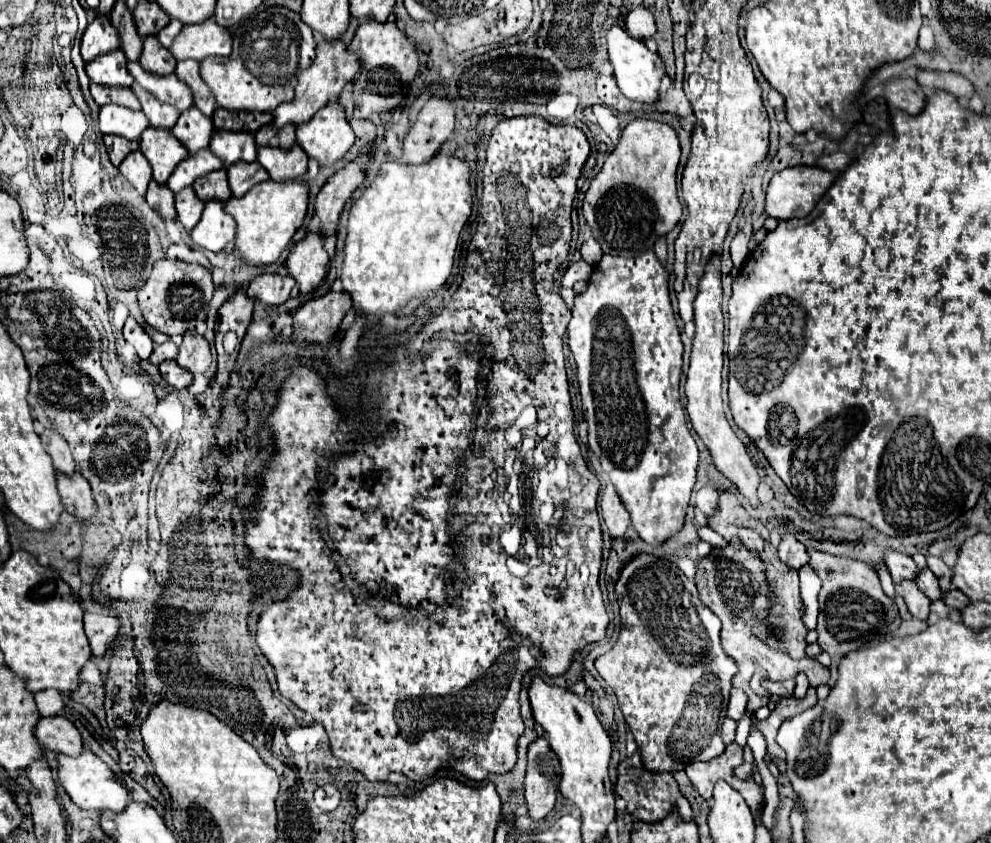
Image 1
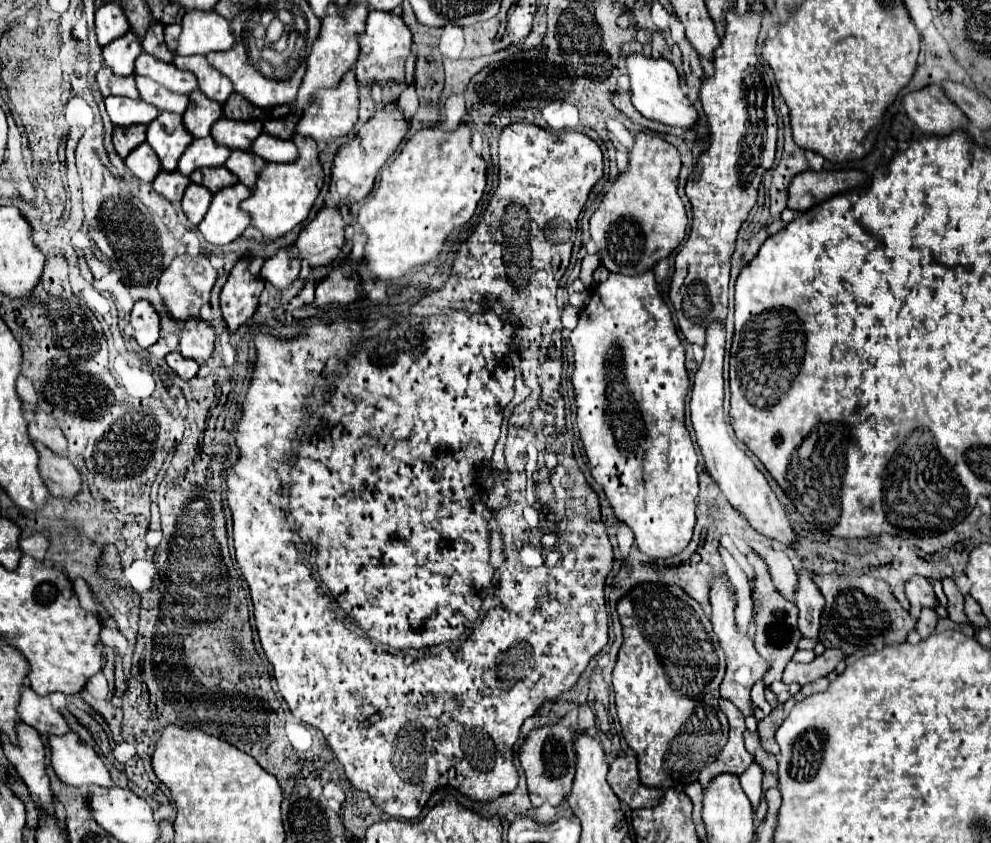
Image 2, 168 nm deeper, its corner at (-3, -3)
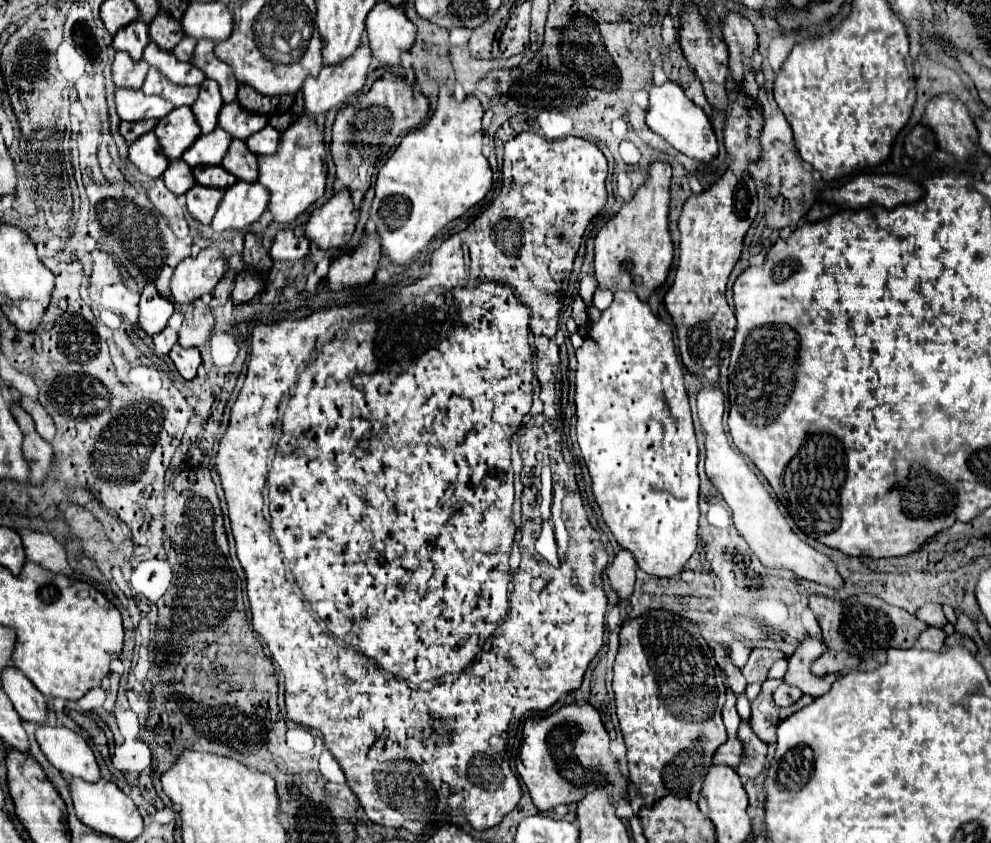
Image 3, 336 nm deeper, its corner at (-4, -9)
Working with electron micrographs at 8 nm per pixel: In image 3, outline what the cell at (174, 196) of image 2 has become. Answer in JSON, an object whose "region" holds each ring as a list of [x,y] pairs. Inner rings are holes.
{"region":[[[173,160],[169,164],[169,168],[163,172],[163,180],[165,180],[165,186],[175,192],[177,196],[179,194],[185,194],[193,184],[195,184],[195,178],[191,174],[191,168],[185,166],[185,162],[179,160]]]}

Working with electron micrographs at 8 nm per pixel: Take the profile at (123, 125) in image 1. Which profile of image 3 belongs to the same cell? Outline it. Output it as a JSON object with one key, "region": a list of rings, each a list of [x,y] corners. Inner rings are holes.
{"region":[[[119,88],[115,98],[117,98],[117,114],[121,116],[121,120],[129,122],[147,118],[161,120],[175,108],[163,96],[149,96],[143,90],[133,90],[133,88]]]}

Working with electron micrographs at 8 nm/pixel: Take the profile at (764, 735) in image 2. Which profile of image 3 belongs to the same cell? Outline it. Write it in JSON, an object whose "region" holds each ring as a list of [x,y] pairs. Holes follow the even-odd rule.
{"region":[[[783,680],[763,682],[763,688],[761,688],[759,696],[751,702],[751,720],[749,722],[755,730],[755,734],[767,744],[773,744],[777,740],[775,730],[777,730],[777,724],[779,724],[781,716],[779,716],[779,708],[775,706],[771,694],[779,684],[783,684]]]}

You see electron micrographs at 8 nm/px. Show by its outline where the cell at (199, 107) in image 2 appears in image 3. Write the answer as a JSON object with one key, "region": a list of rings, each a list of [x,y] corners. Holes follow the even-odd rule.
{"region":[[[205,78],[201,84],[201,94],[199,94],[197,102],[191,106],[195,118],[205,134],[217,126],[217,116],[219,116],[221,106],[223,106],[223,100],[219,94],[219,84],[213,82],[211,78]]]}

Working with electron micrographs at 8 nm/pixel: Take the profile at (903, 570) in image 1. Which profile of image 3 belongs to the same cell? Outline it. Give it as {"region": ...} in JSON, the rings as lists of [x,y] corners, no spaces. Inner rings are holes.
{"region":[[[925,604],[917,610],[915,614],[919,620],[923,620],[927,626],[935,626],[935,628],[943,628],[947,624],[947,618],[941,610],[939,604]]]}

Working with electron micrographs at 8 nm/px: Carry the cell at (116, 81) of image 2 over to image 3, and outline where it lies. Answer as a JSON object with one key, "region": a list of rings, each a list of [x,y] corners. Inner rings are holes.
{"region":[[[117,52],[113,62],[113,82],[117,88],[129,86],[129,88],[141,88],[145,74],[147,74],[147,62],[145,60],[131,60],[127,52]]]}

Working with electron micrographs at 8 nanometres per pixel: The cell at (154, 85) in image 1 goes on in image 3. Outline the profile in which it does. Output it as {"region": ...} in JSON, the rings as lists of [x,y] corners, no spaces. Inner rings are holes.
{"region":[[[149,42],[143,60],[147,60],[149,66],[157,66],[171,82],[177,82],[181,86],[199,86],[205,80],[205,74],[193,66],[191,62],[179,62],[173,52],[161,50],[155,42]]]}

